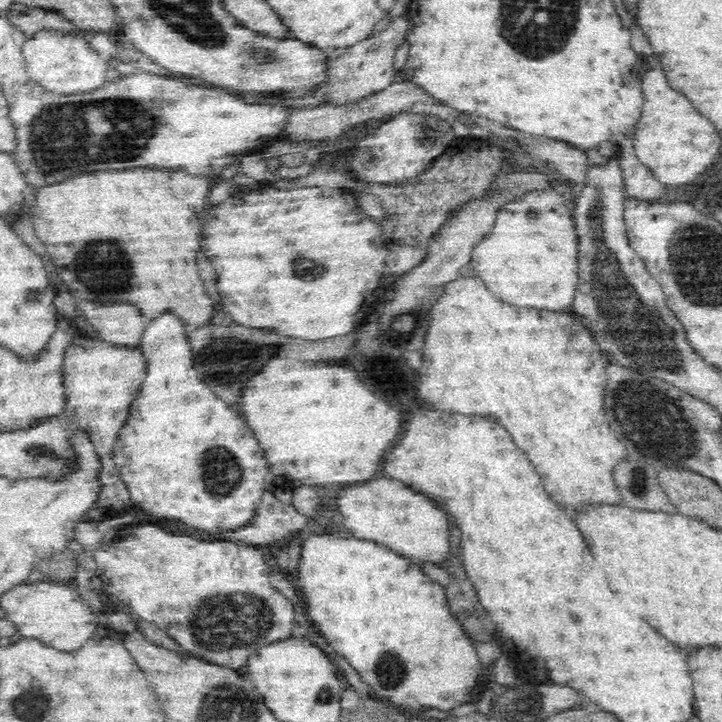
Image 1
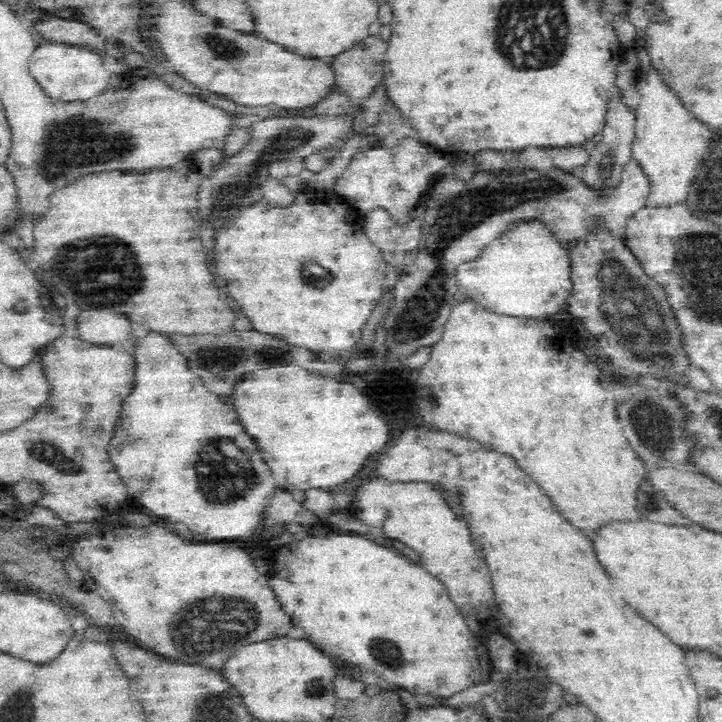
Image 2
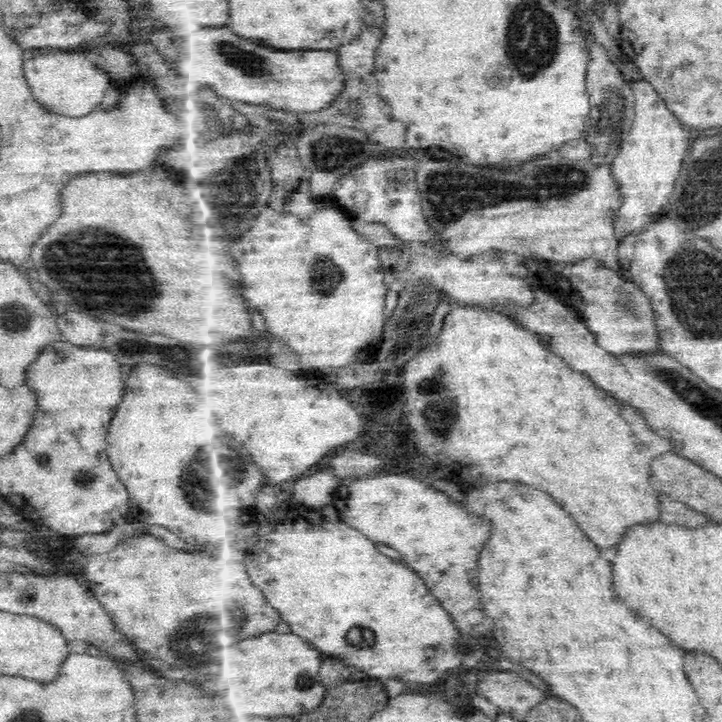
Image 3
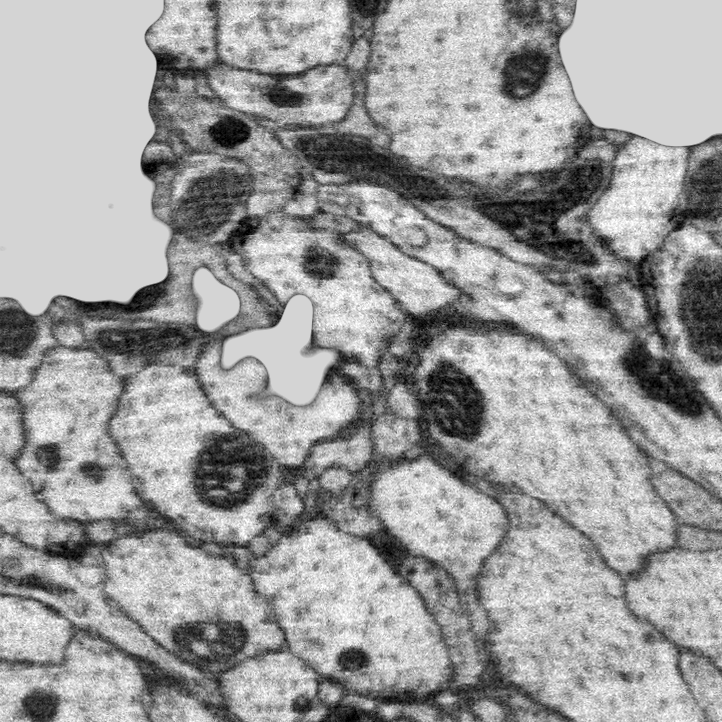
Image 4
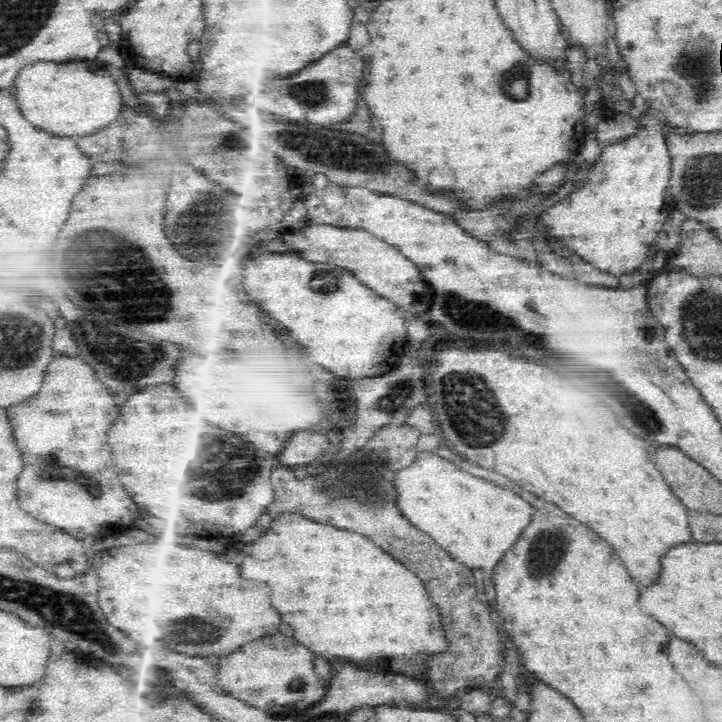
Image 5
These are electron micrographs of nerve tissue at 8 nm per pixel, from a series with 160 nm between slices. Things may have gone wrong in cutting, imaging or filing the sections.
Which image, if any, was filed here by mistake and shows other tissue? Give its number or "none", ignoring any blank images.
none

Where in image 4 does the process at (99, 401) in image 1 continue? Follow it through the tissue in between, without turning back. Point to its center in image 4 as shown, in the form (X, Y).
(65, 414)

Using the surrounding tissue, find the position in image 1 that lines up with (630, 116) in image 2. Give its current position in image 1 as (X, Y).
(630, 120)

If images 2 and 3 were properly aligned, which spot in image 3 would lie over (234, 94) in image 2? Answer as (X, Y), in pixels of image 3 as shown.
(227, 85)

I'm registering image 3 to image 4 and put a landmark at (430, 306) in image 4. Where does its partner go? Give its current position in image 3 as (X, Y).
(427, 305)

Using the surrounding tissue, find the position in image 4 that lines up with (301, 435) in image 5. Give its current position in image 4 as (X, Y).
(304, 433)

